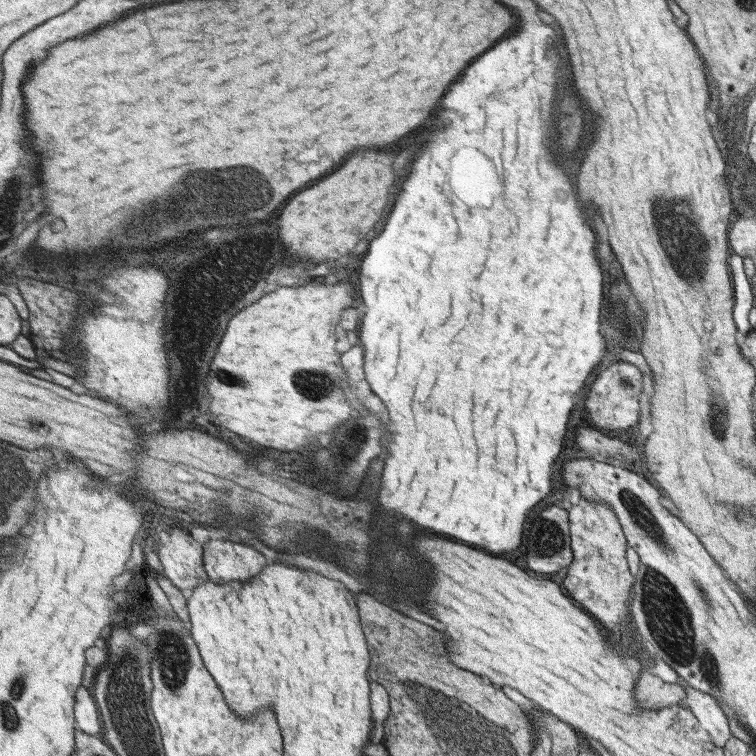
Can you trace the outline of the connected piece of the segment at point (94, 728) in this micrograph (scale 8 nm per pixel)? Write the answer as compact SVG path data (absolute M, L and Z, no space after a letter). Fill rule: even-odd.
M85 686L79 687L76 695L75 718L77 730L83 730L91 736L101 736L99 732L103 732L103 726L101 726L97 701L94 693Z

